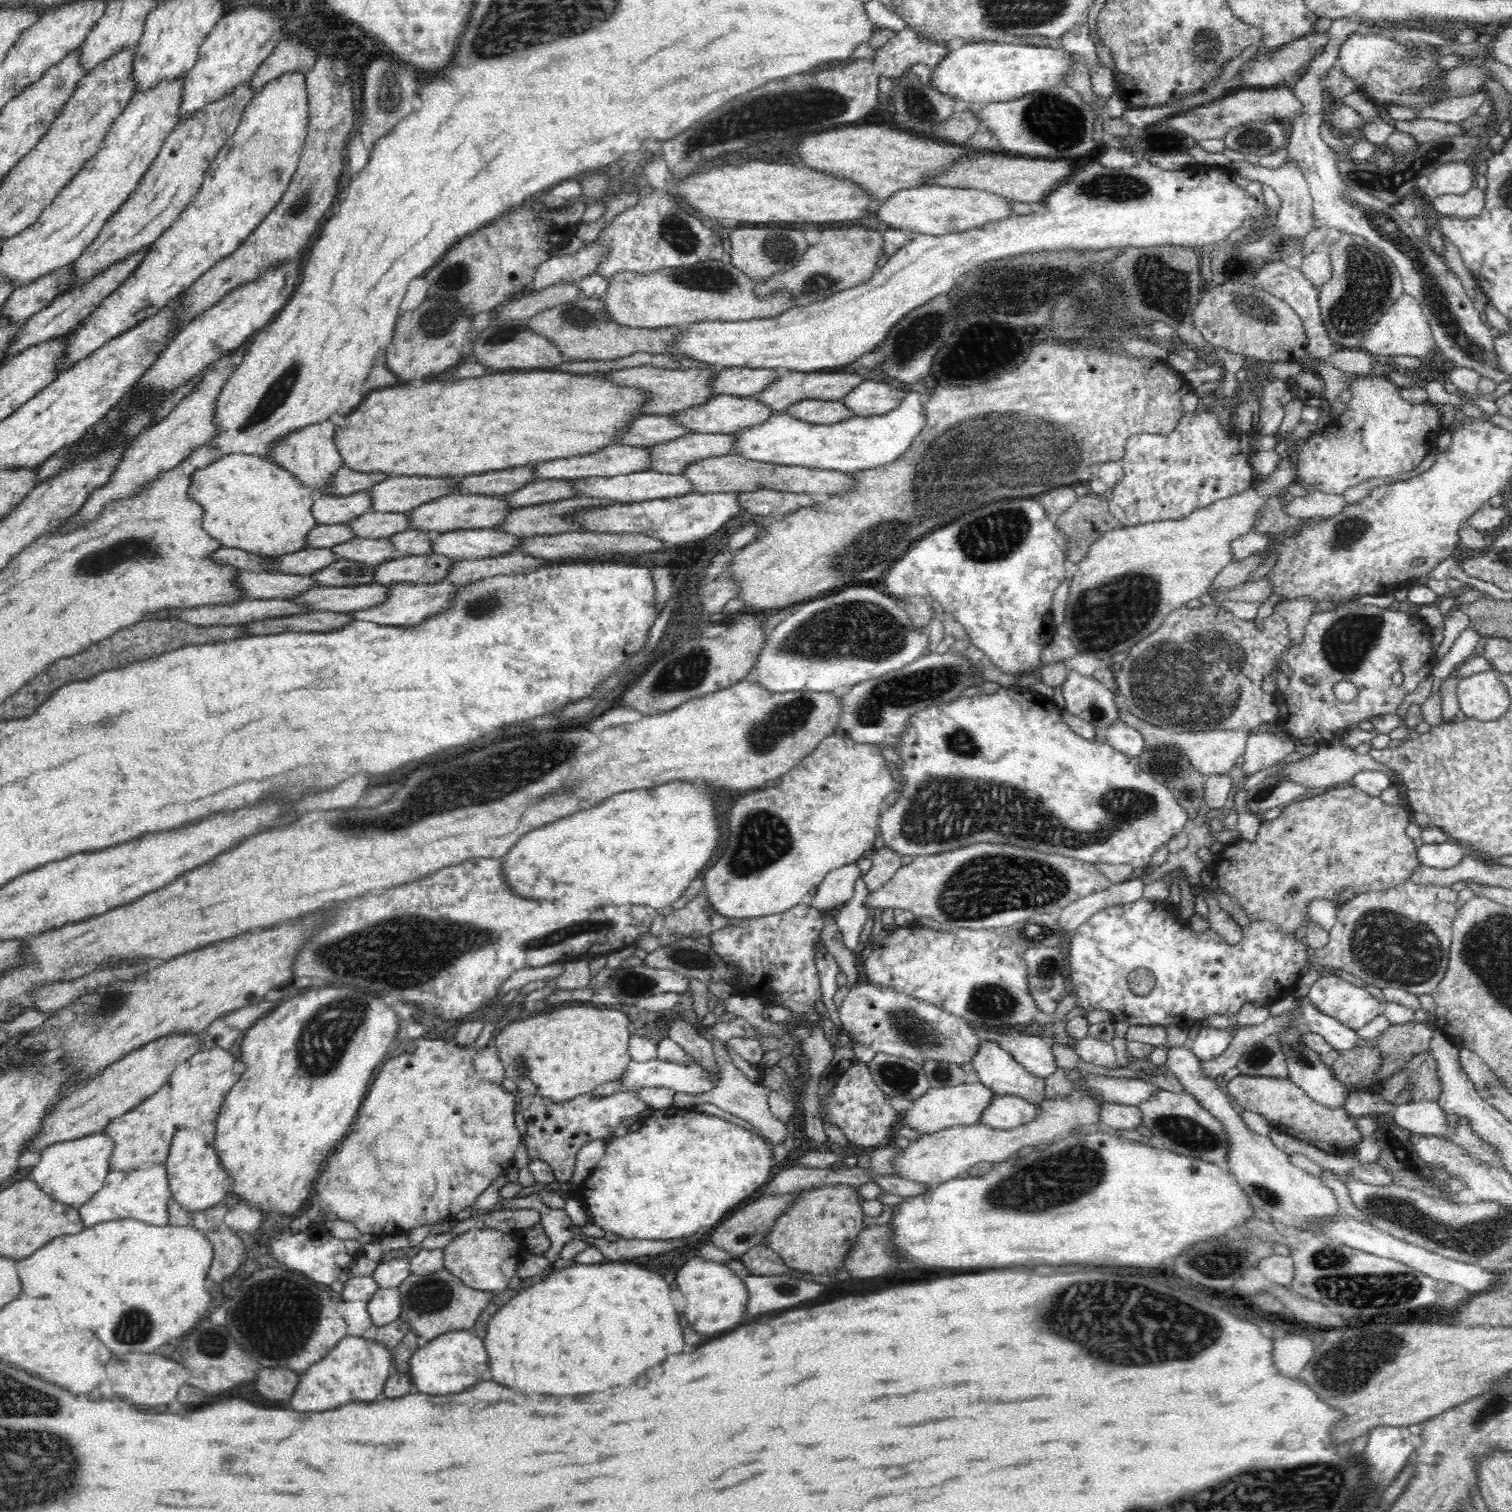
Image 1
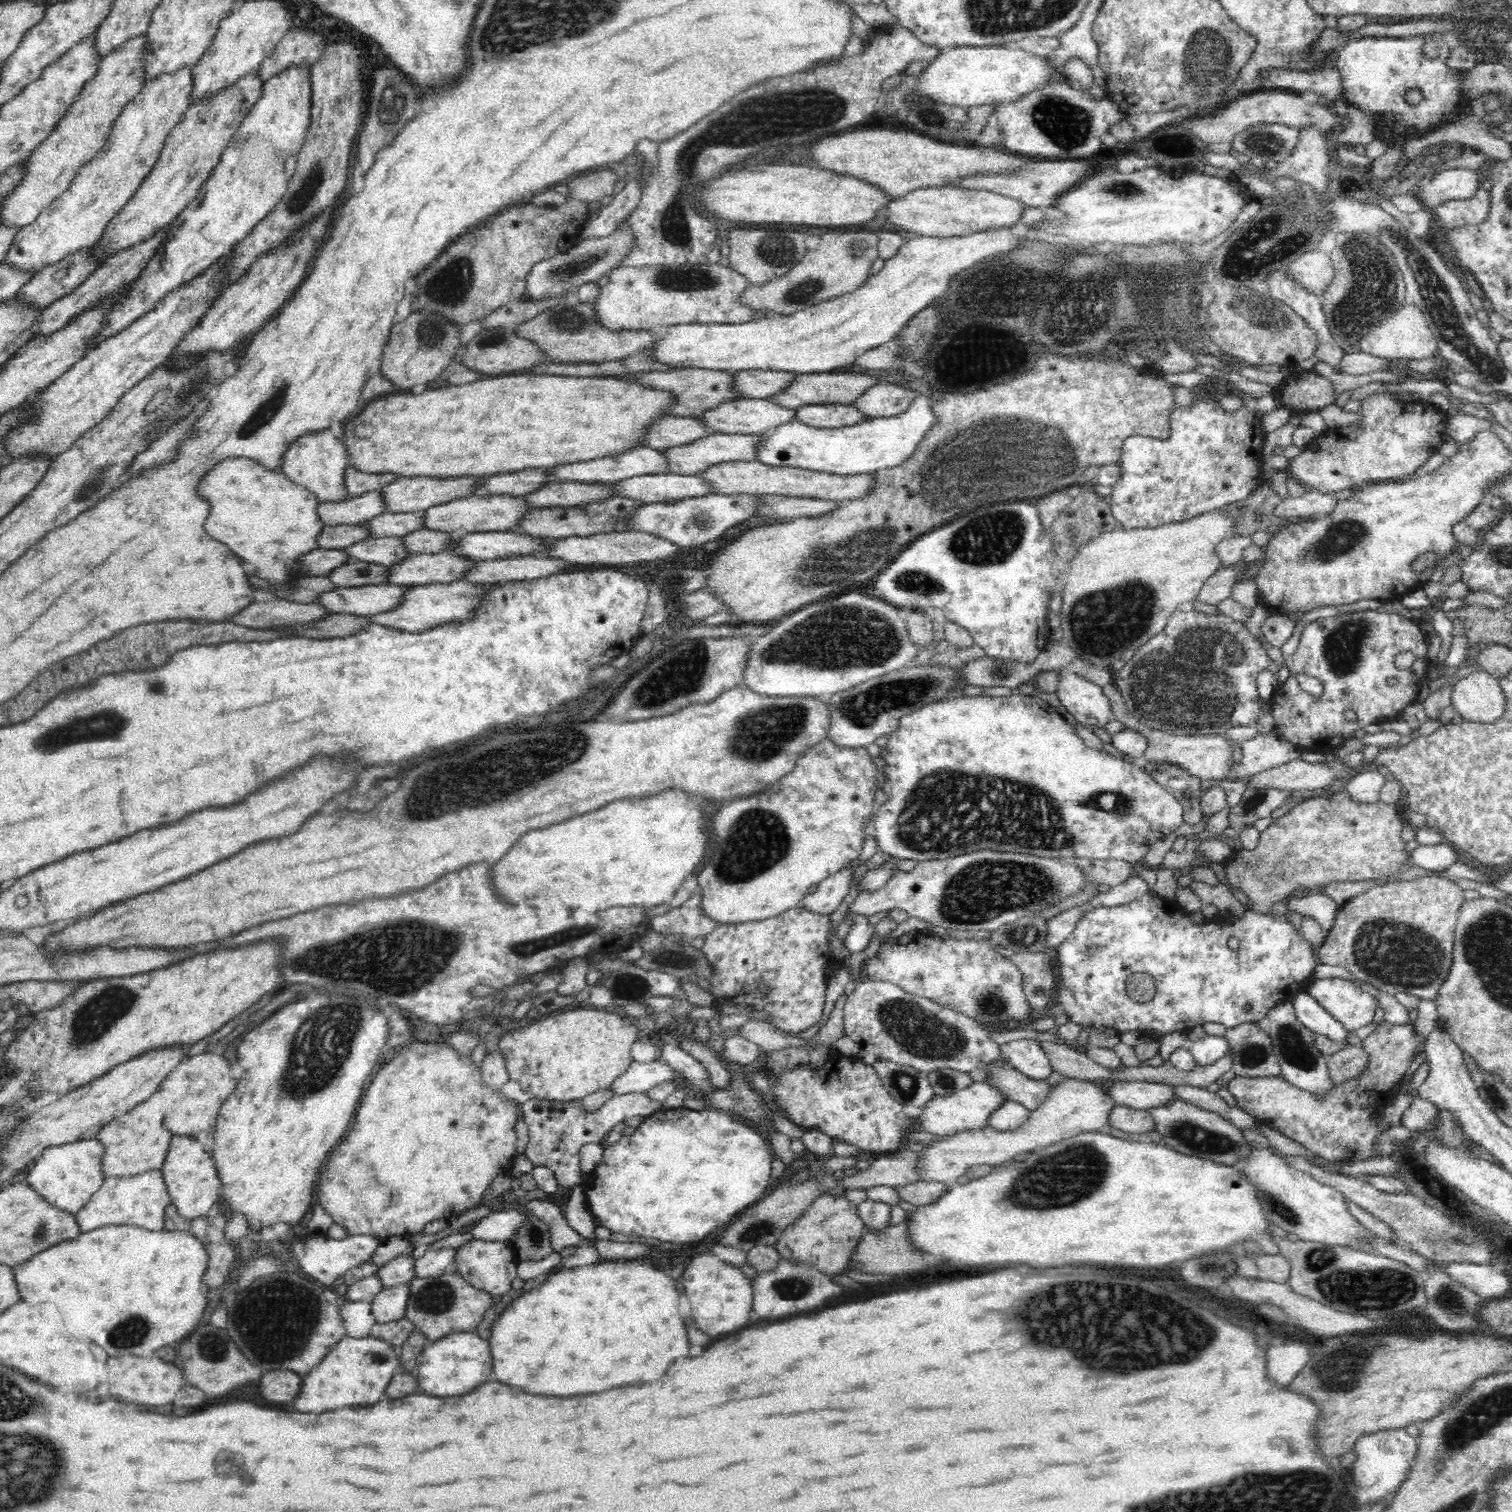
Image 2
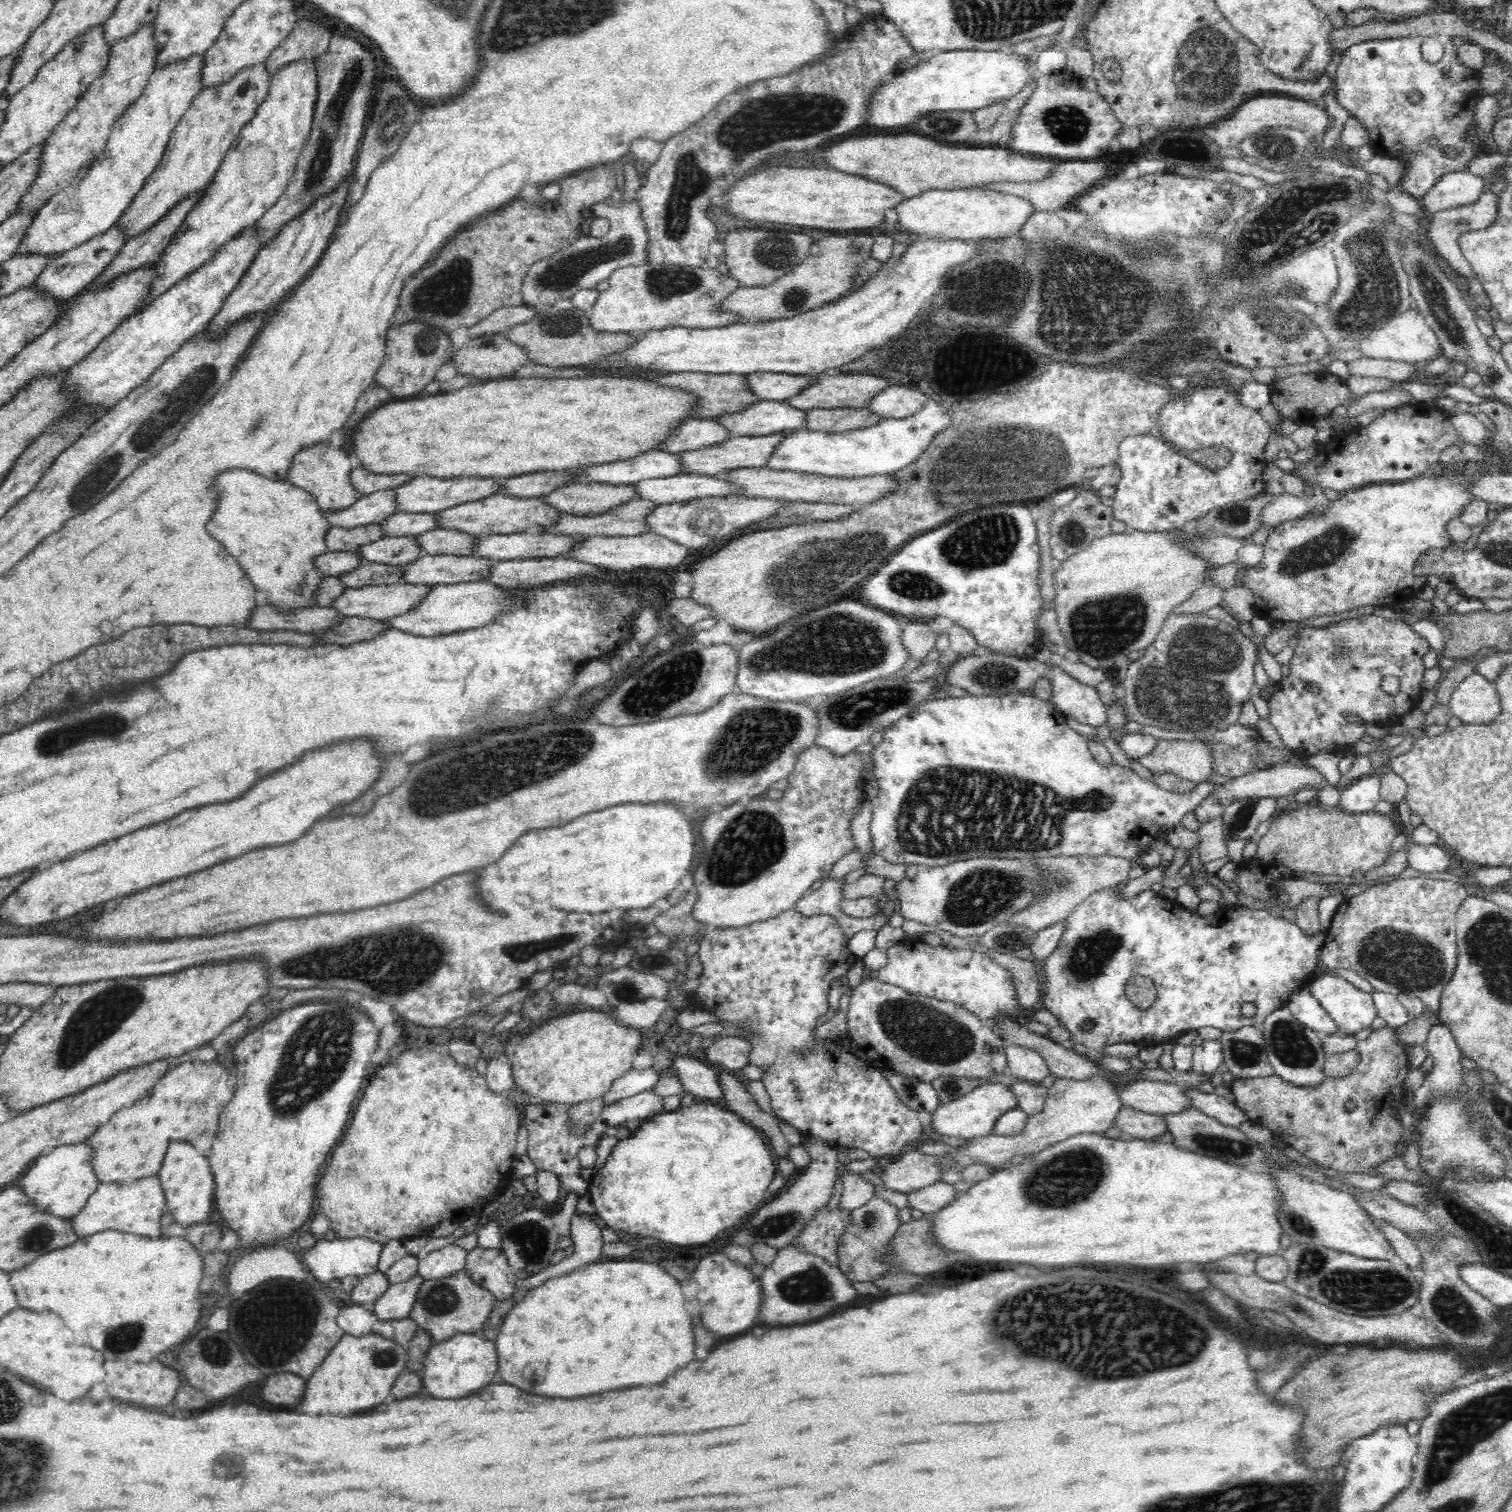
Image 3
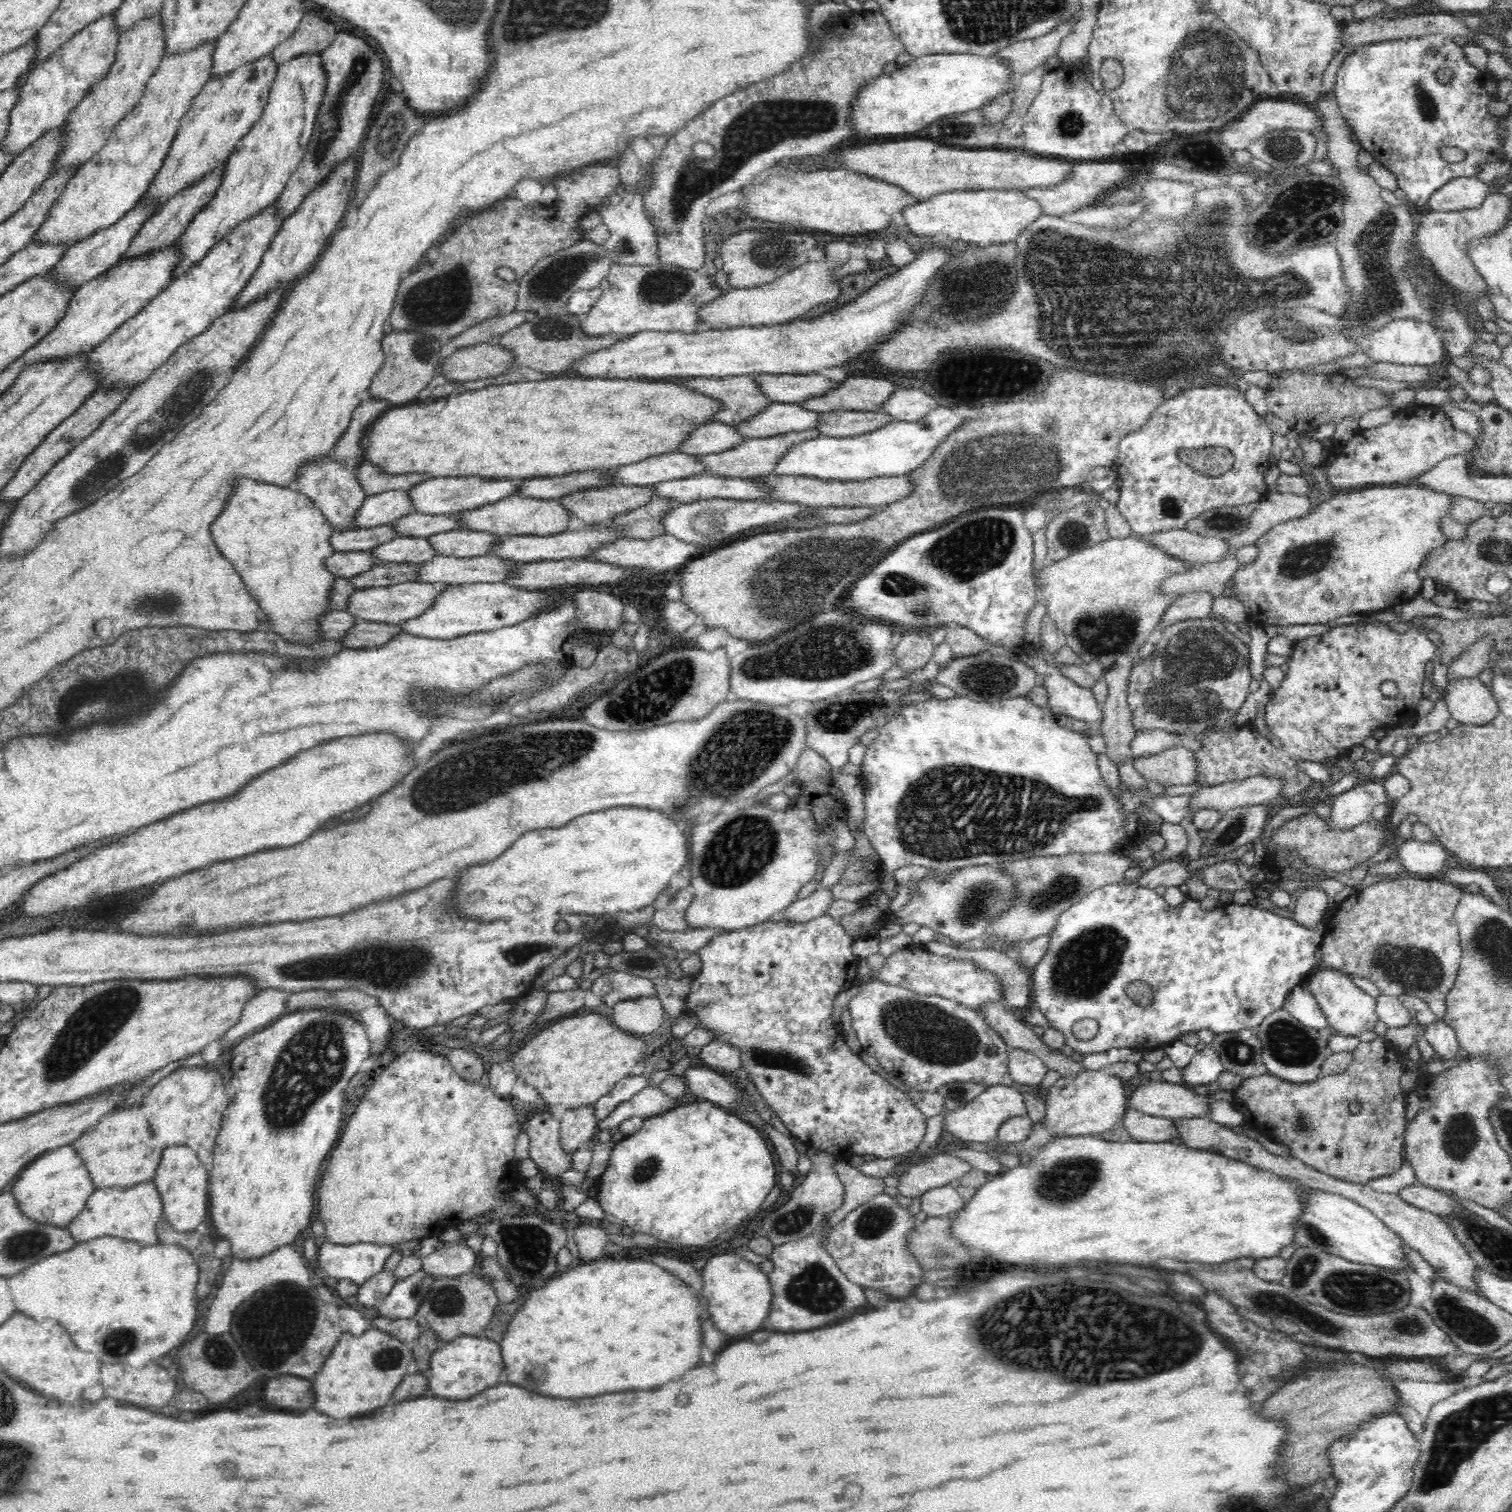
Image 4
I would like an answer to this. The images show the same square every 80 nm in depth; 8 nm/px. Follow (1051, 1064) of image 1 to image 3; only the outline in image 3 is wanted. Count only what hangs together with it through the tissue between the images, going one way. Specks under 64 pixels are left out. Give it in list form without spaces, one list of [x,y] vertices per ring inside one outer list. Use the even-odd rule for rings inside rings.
[[[1006,1044],[1007,1065],[1012,1076],[1030,1082],[1040,1083],[1051,1074],[1044,1058],[1038,1051],[1018,1044]]]

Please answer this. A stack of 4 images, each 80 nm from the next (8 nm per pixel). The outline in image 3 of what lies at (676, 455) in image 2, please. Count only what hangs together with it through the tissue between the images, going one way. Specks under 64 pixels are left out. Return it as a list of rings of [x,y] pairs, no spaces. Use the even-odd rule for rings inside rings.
[[[783,430],[766,436],[741,436],[730,437],[712,446],[705,446],[698,450],[689,450],[677,452],[681,462],[682,473],[686,474],[707,474],[710,476],[718,476],[732,469],[756,468],[767,466],[768,457],[774,452],[777,444],[790,432],[795,430]]]

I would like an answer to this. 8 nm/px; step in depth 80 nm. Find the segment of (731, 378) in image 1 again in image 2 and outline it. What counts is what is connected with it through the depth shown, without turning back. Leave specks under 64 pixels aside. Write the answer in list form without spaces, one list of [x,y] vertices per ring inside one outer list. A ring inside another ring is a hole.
[[[736,371],[735,392],[744,398],[767,399],[786,391],[795,375],[788,371]]]

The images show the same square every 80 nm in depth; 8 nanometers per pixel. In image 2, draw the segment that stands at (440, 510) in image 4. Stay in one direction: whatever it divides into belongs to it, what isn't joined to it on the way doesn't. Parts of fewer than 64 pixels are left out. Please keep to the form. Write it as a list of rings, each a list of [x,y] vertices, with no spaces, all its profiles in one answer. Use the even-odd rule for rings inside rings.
[[[413,476],[396,479],[395,482],[387,484],[381,488],[382,496],[384,496],[384,505],[386,510],[393,513],[403,513],[412,511],[423,511],[432,506],[440,506],[446,504],[450,500],[460,500],[460,498],[470,498],[479,485],[481,477],[448,477],[438,478],[431,476]]]

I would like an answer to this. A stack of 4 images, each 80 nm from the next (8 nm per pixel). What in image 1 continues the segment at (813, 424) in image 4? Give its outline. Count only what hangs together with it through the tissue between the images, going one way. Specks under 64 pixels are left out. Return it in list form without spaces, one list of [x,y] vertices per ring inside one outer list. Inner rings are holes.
[[[718,394],[712,400],[708,400],[702,406],[690,408],[686,412],[680,414],[672,414],[671,419],[676,424],[681,424],[684,428],[694,433],[710,434],[710,433],[728,433],[732,434],[736,431],[748,430],[762,426],[764,422],[768,422],[778,410],[766,405],[763,401],[756,400],[753,397],[737,397],[732,395]]]

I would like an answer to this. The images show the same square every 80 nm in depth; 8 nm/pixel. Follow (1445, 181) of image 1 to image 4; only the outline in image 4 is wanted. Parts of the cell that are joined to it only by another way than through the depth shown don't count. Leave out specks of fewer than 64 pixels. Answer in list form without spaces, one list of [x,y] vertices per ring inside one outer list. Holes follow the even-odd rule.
[[[1477,176],[1452,179],[1428,199],[1428,208],[1444,212],[1478,208],[1483,198],[1490,193],[1490,185]]]

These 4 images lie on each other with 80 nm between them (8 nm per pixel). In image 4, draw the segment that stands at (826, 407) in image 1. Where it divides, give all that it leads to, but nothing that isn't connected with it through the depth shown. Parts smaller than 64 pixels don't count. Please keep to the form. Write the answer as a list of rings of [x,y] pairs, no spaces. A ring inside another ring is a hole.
[[[832,411],[819,413],[818,429],[827,437],[844,438],[866,435],[896,420],[891,414],[878,411]]]

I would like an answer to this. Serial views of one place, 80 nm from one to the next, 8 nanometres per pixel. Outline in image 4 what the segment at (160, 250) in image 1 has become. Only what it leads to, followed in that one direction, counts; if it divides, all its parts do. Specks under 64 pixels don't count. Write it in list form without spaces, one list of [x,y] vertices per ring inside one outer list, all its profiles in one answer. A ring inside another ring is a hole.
[[[308,53],[280,64],[271,91],[253,127],[229,154],[222,184],[213,199],[192,220],[186,232],[177,241],[180,244],[180,264],[176,264],[171,280],[176,280],[188,269],[203,260],[238,224],[256,216],[277,201],[296,172],[310,142],[316,115],[327,88],[327,73],[320,53]]]

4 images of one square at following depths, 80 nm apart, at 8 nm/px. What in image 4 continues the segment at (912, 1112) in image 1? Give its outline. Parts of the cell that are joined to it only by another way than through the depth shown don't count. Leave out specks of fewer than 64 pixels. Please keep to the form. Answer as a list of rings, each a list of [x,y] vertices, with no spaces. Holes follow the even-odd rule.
[[[992,1085],[984,1089],[976,1098],[963,1107],[947,1111],[942,1126],[945,1132],[962,1141],[990,1142],[997,1138],[999,1128],[1008,1119],[1027,1116],[1027,1105],[1023,1094],[1013,1085]]]

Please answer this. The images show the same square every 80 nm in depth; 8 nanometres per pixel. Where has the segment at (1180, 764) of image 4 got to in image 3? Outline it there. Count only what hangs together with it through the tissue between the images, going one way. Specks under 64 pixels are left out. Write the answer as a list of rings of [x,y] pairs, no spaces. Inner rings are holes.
[[[1158,738],[1154,750],[1137,760],[1152,774],[1174,774],[1198,785],[1214,774],[1210,754],[1208,741]]]

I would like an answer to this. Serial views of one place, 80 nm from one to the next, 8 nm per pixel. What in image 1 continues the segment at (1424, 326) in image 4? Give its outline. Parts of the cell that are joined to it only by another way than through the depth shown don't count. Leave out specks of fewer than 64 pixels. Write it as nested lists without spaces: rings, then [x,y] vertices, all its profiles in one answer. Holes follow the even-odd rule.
[[[1404,293],[1394,302],[1394,306],[1385,310],[1380,320],[1364,335],[1360,348],[1374,355],[1424,358],[1436,346],[1429,322],[1418,300]]]

